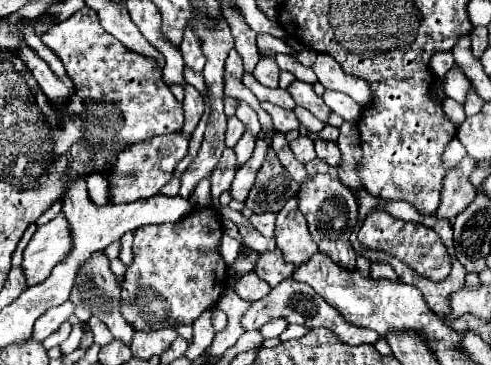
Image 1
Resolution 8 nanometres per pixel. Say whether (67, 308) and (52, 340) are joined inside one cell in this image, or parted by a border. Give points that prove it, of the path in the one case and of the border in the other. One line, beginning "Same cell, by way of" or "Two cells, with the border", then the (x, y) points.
Two cells, with the border (43, 342), (47, 337), (49, 337), (49, 335), (52, 335), (61, 326), (61, 323), (68, 321)

